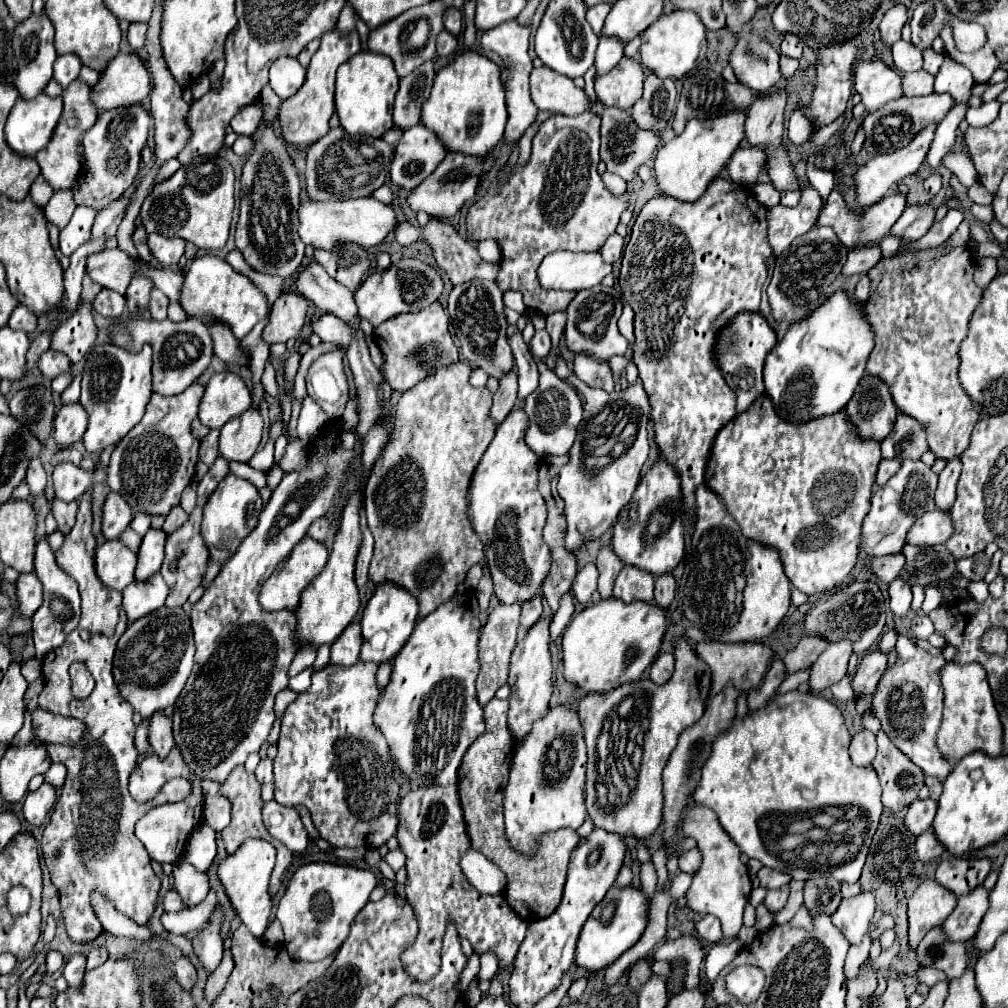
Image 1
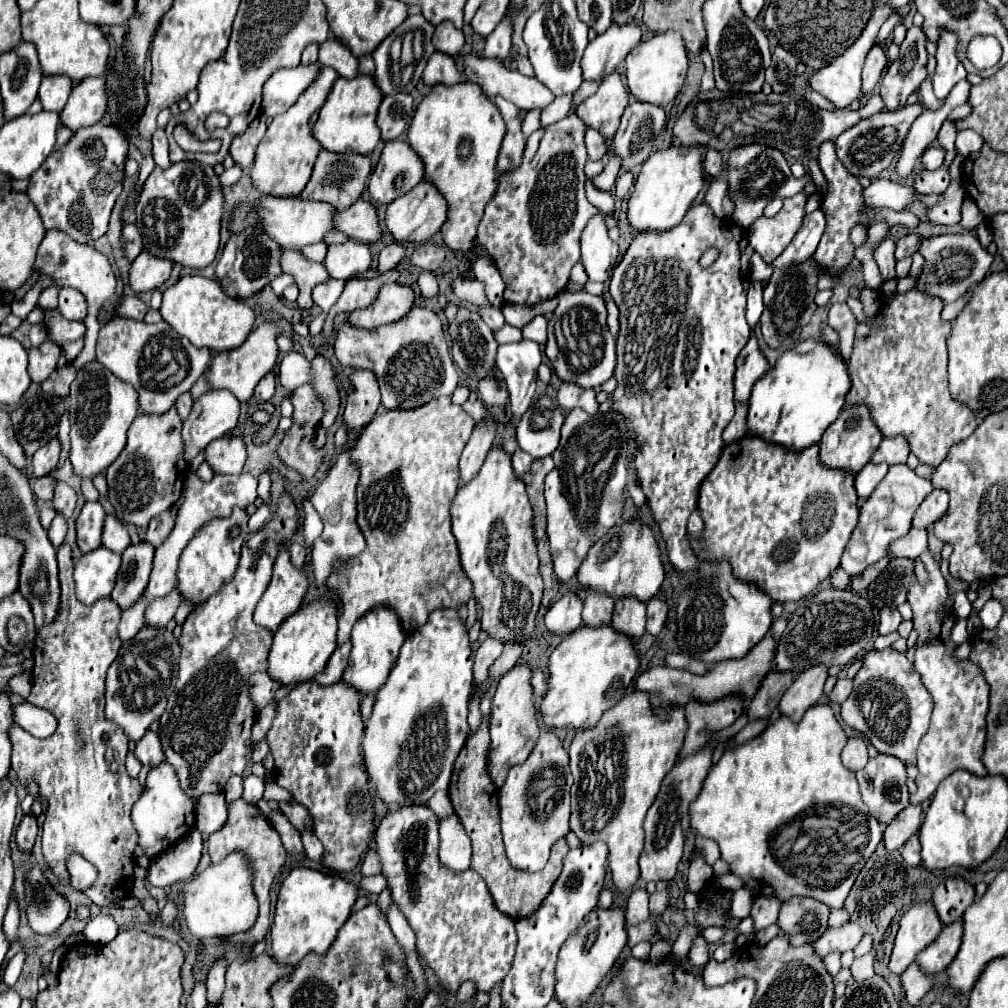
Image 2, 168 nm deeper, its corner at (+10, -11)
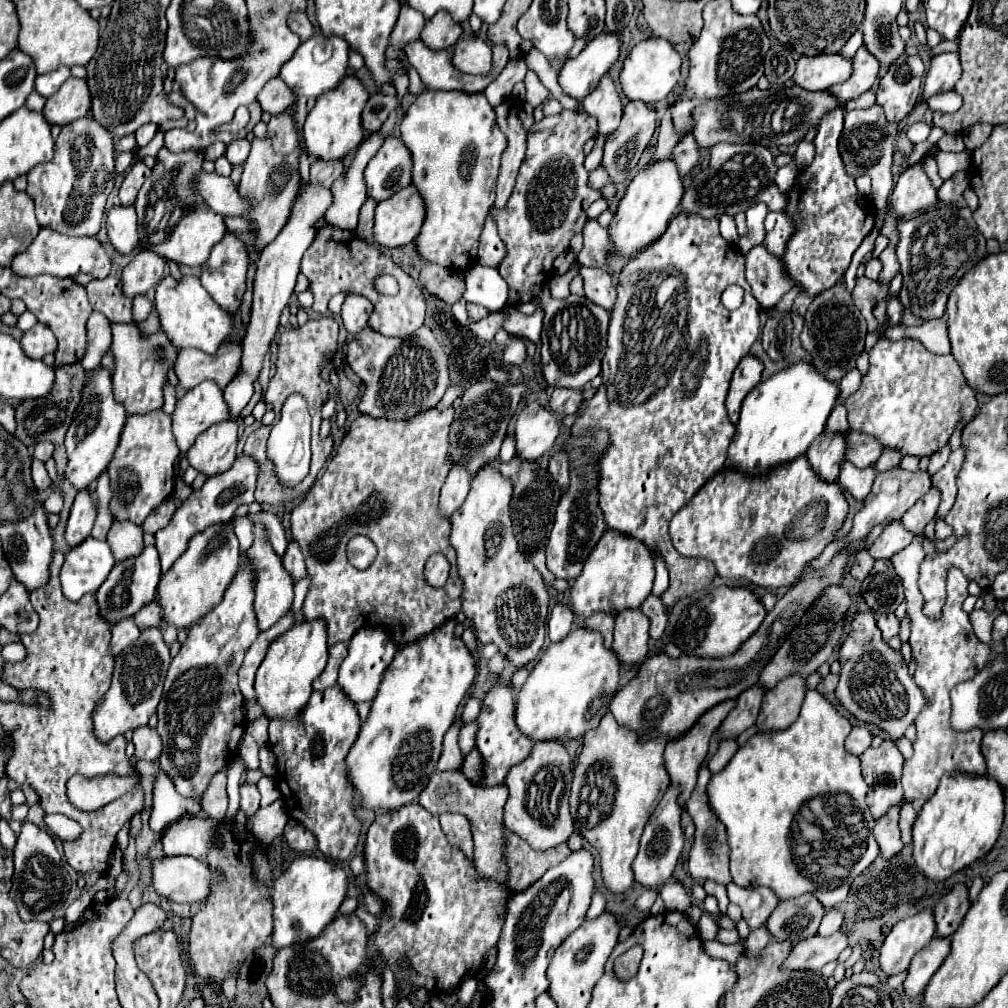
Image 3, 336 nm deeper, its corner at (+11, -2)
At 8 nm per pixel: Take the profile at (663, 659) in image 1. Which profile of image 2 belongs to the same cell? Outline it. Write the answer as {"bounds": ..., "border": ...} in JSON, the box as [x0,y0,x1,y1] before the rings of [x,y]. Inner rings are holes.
{"bounds":[636,633,776,707],"border":[[[766,633],[766,637],[746,657],[718,661],[708,667],[710,671],[706,675],[678,671],[678,669],[670,669],[666,665],[652,667],[636,679],[636,689],[650,695],[652,707],[666,707],[666,705],[684,707],[690,699],[698,699],[702,703],[712,703],[712,701],[718,701],[718,699],[724,699],[730,695],[738,695],[738,697],[742,697],[742,701],[750,701],[756,695],[756,691],[760,689],[762,679],[772,671],[774,655],[776,655],[776,639],[772,633]]]}

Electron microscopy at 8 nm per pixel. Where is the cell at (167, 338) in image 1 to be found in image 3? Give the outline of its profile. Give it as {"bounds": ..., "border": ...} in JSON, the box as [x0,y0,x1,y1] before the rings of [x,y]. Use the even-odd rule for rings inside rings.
{"bounds":[109,322,177,414],"border":[[[135,322],[131,324],[111,324],[113,340],[109,352],[115,360],[113,372],[113,390],[115,398],[125,406],[127,414],[147,414],[163,406],[163,388],[167,376],[177,360],[177,346],[161,334],[161,328],[155,334],[143,334]],[[161,354],[161,356],[159,356]]]}

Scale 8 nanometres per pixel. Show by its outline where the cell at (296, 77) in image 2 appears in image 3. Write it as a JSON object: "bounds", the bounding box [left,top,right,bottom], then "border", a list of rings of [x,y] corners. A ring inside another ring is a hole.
{"bounds":[279,36,349,98],"border":[[[313,36],[305,42],[299,44],[299,48],[295,50],[293,58],[289,58],[289,62],[285,62],[285,66],[281,66],[279,70],[279,78],[293,90],[293,94],[299,96],[307,96],[307,98],[317,98],[329,90],[333,90],[339,80],[347,74],[347,52],[349,52],[349,44],[341,38],[329,38],[329,36]]]}

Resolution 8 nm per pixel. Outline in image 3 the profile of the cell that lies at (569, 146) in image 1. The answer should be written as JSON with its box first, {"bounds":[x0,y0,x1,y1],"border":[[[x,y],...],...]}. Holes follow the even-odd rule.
{"bounds":[489,110,601,304],"border":[[[561,110],[555,116],[545,116],[541,122],[535,122],[531,126],[531,132],[527,134],[527,154],[521,164],[513,194],[505,208],[495,210],[495,206],[489,210],[489,216],[493,218],[499,238],[507,246],[507,258],[499,266],[499,274],[503,280],[509,284],[509,304],[523,304],[531,300],[531,290],[533,286],[547,284],[549,278],[553,276],[553,262],[559,258],[563,252],[569,250],[569,242],[575,234],[583,230],[583,224],[587,222],[587,208],[601,198],[599,190],[593,190],[587,184],[587,170],[583,166],[585,154],[583,154],[583,144],[589,138],[595,138],[597,134],[597,120],[585,112],[569,112]]]}

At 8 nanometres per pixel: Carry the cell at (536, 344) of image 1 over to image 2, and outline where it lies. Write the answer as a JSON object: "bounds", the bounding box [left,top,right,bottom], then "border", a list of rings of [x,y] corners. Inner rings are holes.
{"bounds":[496,341,542,457],"border":[[[518,341],[518,343],[506,343],[506,345],[498,345],[498,351],[496,351],[496,367],[502,371],[504,375],[504,381],[508,385],[508,391],[510,391],[510,409],[512,409],[512,419],[510,423],[506,423],[506,429],[504,429],[504,435],[502,435],[502,449],[512,457],[516,447],[518,447],[518,441],[516,441],[516,425],[518,421],[522,419],[522,415],[528,411],[530,403],[532,403],[532,395],[534,395],[534,389],[536,389],[536,373],[538,373],[538,367],[542,363],[542,353],[540,353],[540,347],[538,343],[534,341]]]}

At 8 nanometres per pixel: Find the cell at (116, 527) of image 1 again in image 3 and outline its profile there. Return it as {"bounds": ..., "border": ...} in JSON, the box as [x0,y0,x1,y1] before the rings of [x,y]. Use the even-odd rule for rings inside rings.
{"bounds":[65,490,97,546],"border":[[[81,490],[73,502],[67,532],[65,532],[65,540],[69,546],[77,546],[79,542],[83,542],[85,538],[91,536],[95,516],[97,516],[97,510],[95,510],[95,504],[93,504],[89,492]]]}

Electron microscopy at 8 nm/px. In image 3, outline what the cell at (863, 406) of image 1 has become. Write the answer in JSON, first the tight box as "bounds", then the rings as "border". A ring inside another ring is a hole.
{"bounds":[807,432,849,482],"border":[[[823,432],[813,446],[807,450],[807,460],[819,478],[835,482],[841,472],[841,462],[849,450],[849,434],[845,432]]]}

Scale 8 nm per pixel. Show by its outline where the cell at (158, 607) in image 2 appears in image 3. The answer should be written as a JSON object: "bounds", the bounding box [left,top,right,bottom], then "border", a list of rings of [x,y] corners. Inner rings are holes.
{"bounds":[135,598,161,630],"border":[[[155,598],[149,606],[145,606],[145,610],[141,610],[141,614],[137,614],[135,624],[137,624],[141,630],[145,630],[145,628],[149,628],[149,626],[161,628],[161,606],[157,606],[157,598]]]}

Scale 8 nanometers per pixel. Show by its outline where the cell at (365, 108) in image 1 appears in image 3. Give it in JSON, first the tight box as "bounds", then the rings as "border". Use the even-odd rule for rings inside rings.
{"bounds":[303,76,369,160],"border":[[[345,76],[339,82],[337,90],[331,90],[329,94],[317,98],[315,108],[307,114],[307,120],[303,124],[307,154],[313,158],[331,160],[331,158],[343,158],[351,150],[357,150],[365,140],[365,130],[361,126],[361,112],[367,100],[369,92],[355,76]]]}

